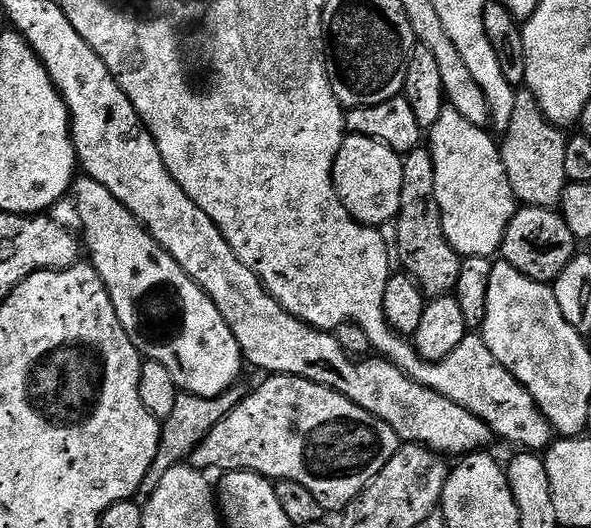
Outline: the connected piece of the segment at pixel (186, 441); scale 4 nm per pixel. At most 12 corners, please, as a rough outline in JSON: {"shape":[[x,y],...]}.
{"shape":[[179,392],[161,422],[160,447],[137,496],[150,497],[166,472],[242,402],[218,397]]}

